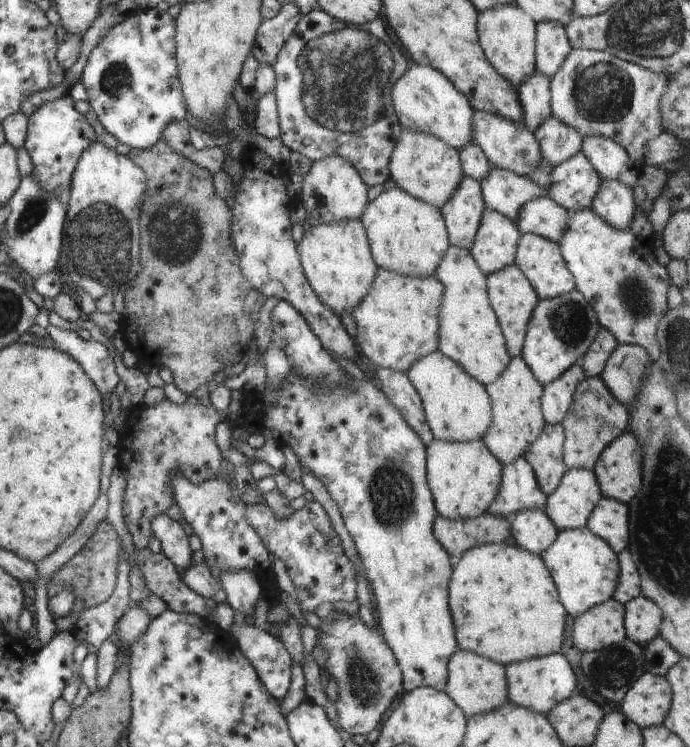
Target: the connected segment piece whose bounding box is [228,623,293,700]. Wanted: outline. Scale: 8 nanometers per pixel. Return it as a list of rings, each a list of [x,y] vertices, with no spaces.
[[[233,623],[232,628],[228,631],[228,636],[238,645],[240,652],[250,660],[250,664],[254,666],[258,678],[260,678],[262,684],[266,686],[266,690],[268,690],[276,700],[282,700],[282,698],[288,694],[288,690],[290,690],[293,662],[290,653],[286,650],[282,642],[271,635],[267,630],[261,630],[255,625],[248,626],[247,623]]]

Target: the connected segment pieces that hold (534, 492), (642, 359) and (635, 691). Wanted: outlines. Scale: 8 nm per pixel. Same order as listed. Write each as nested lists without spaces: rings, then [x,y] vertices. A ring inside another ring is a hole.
[[[519,456],[502,469],[500,490],[487,513],[511,519],[522,510],[545,510],[547,496],[540,490],[528,460]]]
[[[619,344],[608,357],[601,377],[618,402],[623,405],[630,404],[635,402],[636,390],[640,391],[640,385],[643,384],[651,364],[645,348],[640,345]]]
[[[645,672],[628,689],[620,708],[628,720],[644,729],[663,724],[672,699],[667,678]]]

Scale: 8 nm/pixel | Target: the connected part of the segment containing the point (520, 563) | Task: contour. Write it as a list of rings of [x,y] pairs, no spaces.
[[[502,542],[478,545],[467,550],[453,565],[448,600],[456,642],[460,650],[464,652],[474,650],[478,656],[488,656],[502,666],[522,662],[534,656],[560,652],[567,612],[560,602],[556,585],[541,556],[530,554],[518,548],[518,545],[508,546]]]

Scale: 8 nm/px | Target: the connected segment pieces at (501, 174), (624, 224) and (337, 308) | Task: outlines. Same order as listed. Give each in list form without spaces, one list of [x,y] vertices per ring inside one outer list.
[[[490,167],[488,176],[480,182],[480,186],[486,208],[504,214],[515,223],[518,222],[518,214],[524,204],[534,198],[547,196],[544,188],[539,188],[529,178],[494,167]]]
[[[603,180],[591,209],[610,226],[626,230],[634,219],[636,207],[633,188],[618,180]]]
[[[360,220],[316,226],[303,234],[297,251],[310,288],[336,316],[342,316],[344,312],[351,314],[362,302],[366,293],[370,292],[379,269],[372,258],[366,230]]]

